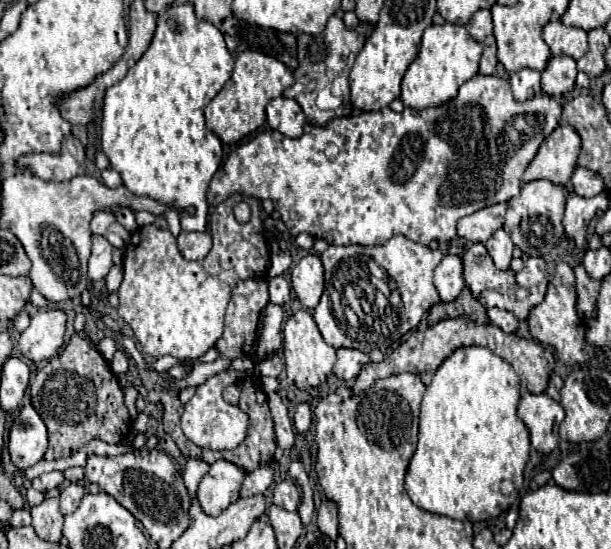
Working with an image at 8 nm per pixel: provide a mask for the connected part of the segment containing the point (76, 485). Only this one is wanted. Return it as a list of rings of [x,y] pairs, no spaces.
[[[69,482],[61,490],[61,512],[71,514],[79,506],[83,494],[85,494],[85,486],[81,482]]]

